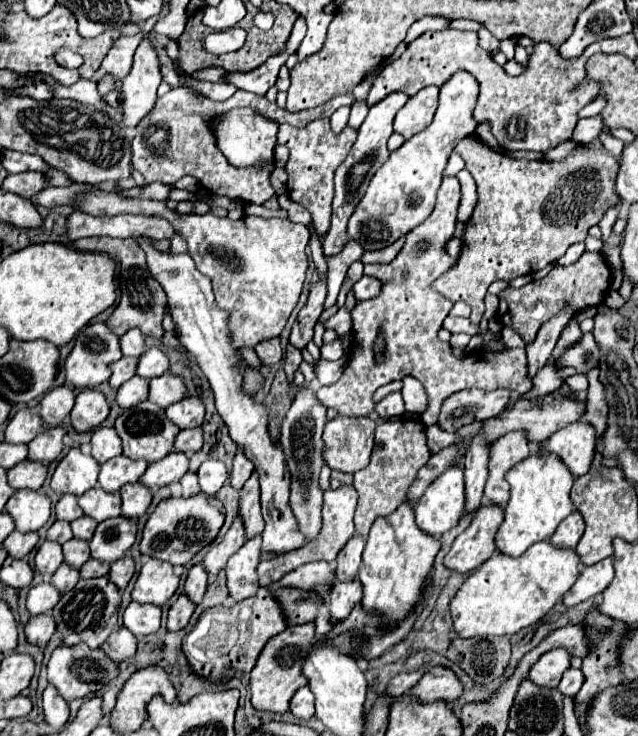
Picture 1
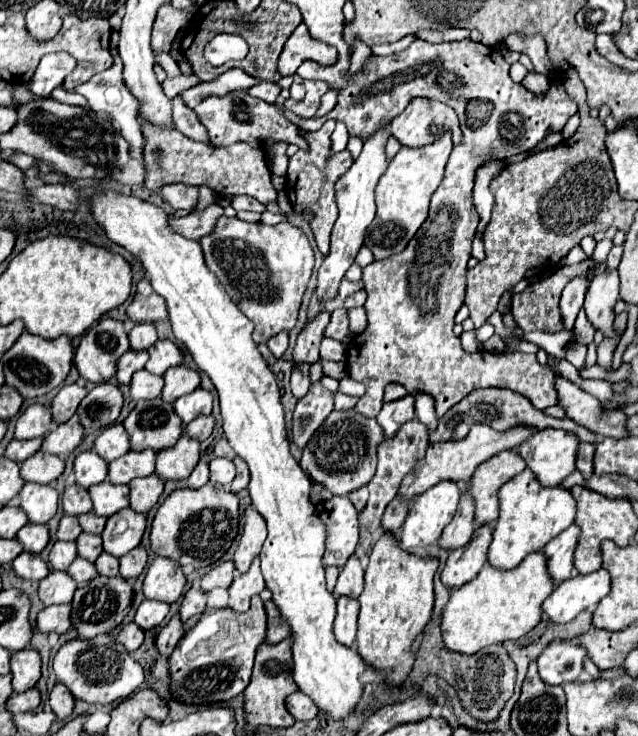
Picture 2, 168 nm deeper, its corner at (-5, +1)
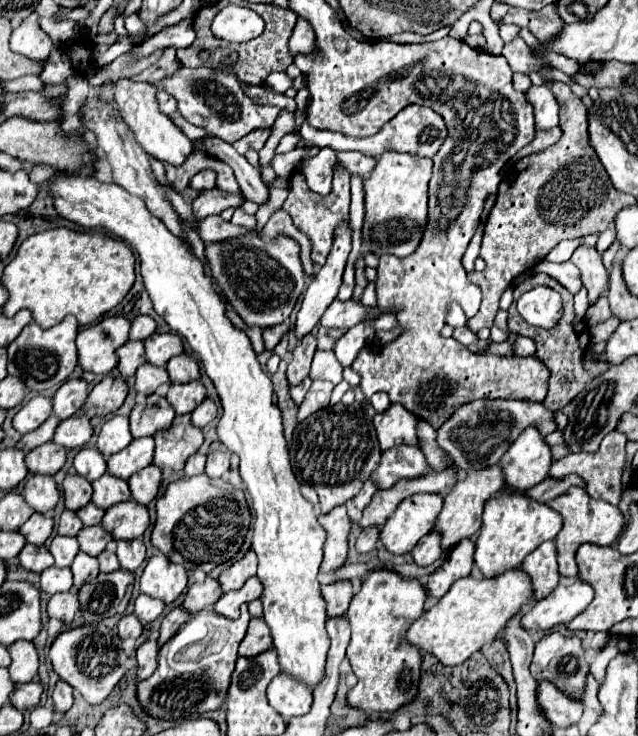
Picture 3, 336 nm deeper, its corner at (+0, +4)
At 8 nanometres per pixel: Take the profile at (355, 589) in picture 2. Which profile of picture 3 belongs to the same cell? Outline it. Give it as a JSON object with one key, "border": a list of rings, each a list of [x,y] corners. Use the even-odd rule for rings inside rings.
{"border":[[[336,581],[332,585],[320,587],[320,593],[326,601],[326,613],[328,617],[340,617],[346,613],[350,601],[352,601],[352,585],[350,581]]]}

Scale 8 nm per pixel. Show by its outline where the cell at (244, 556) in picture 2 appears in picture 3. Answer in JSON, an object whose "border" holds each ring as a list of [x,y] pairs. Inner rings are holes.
{"border":[[[250,551],[250,553],[246,553],[244,559],[236,561],[234,565],[230,565],[230,567],[218,577],[218,583],[220,583],[222,591],[228,593],[228,591],[240,589],[240,587],[246,583],[246,579],[250,579],[250,577],[254,577],[254,575],[256,575],[256,557],[254,557],[254,551]]]}

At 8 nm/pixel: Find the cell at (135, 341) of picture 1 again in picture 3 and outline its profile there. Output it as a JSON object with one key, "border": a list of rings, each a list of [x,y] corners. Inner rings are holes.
{"border":[[[138,315],[134,321],[132,321],[132,329],[130,329],[130,339],[136,341],[144,341],[148,339],[152,333],[156,331],[156,321],[148,315]]]}

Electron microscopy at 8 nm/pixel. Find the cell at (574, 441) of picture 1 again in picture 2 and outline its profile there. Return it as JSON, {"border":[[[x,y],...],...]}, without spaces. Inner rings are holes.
{"border":[[[545,428],[539,430],[537,436],[531,436],[527,444],[521,444],[517,452],[523,456],[541,484],[557,486],[577,470],[575,462],[579,444],[581,440],[573,432]]]}

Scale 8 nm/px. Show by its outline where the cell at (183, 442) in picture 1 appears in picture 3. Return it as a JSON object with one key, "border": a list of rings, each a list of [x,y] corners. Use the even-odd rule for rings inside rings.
{"border":[[[206,397],[206,399],[192,411],[192,423],[202,429],[206,423],[210,423],[210,421],[216,417],[216,413],[218,413],[216,403],[214,403],[210,397]]]}

